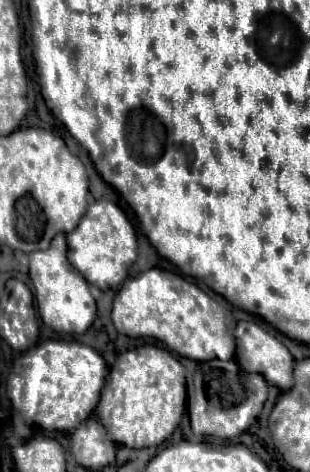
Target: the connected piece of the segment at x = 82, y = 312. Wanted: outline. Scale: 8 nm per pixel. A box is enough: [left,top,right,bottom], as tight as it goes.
[28,233,96,335]

